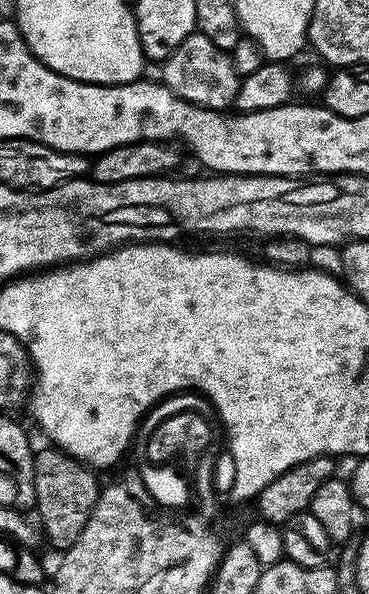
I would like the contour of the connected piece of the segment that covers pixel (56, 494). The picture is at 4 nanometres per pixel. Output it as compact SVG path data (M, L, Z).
M38 447L33 454L36 519L44 539L46 536L50 546L64 554L71 546L75 546L75 542L79 542L79 534L83 534L83 526L87 526L91 510L95 510L95 502L101 497L102 485L97 484L98 473L94 469L68 456L59 447L45 447L49 448Z

